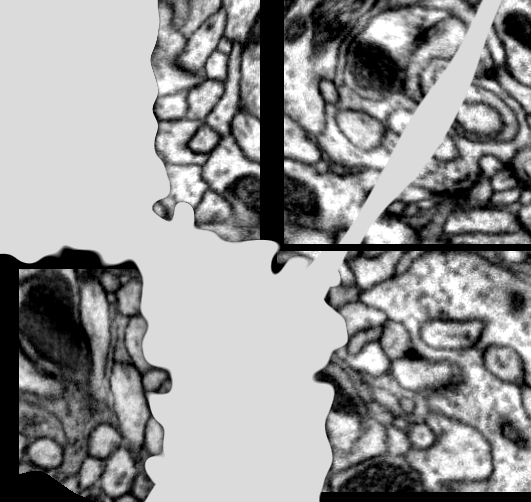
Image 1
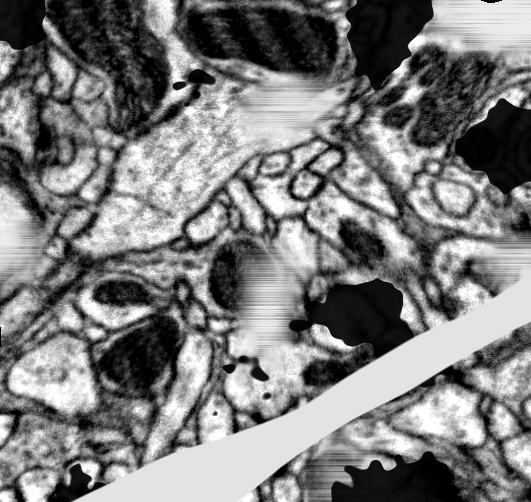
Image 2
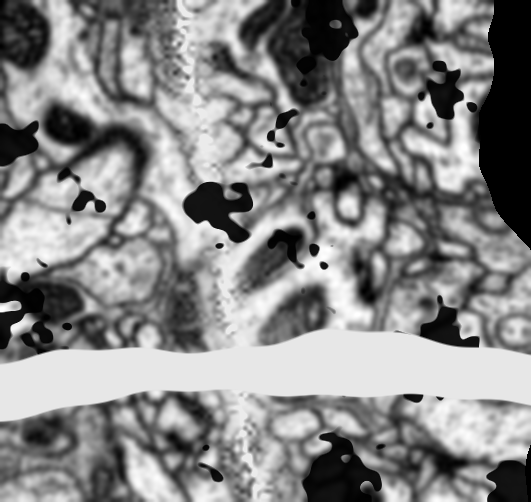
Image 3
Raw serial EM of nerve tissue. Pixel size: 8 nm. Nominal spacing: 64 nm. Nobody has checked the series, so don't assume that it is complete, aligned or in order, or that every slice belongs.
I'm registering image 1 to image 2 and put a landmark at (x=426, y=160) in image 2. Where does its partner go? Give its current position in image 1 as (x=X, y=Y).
(x=324, y=88)

